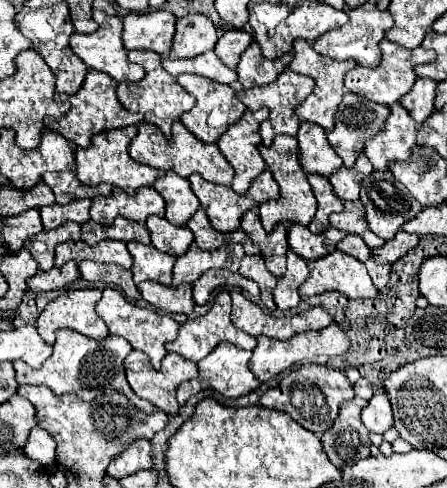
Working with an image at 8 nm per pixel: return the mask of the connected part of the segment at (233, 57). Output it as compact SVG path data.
M243 29L225 31L225 33L217 39L215 53L217 53L217 57L219 57L227 67L235 69L237 63L239 63L241 53L251 45L251 39L253 39L253 35L245 33Z

